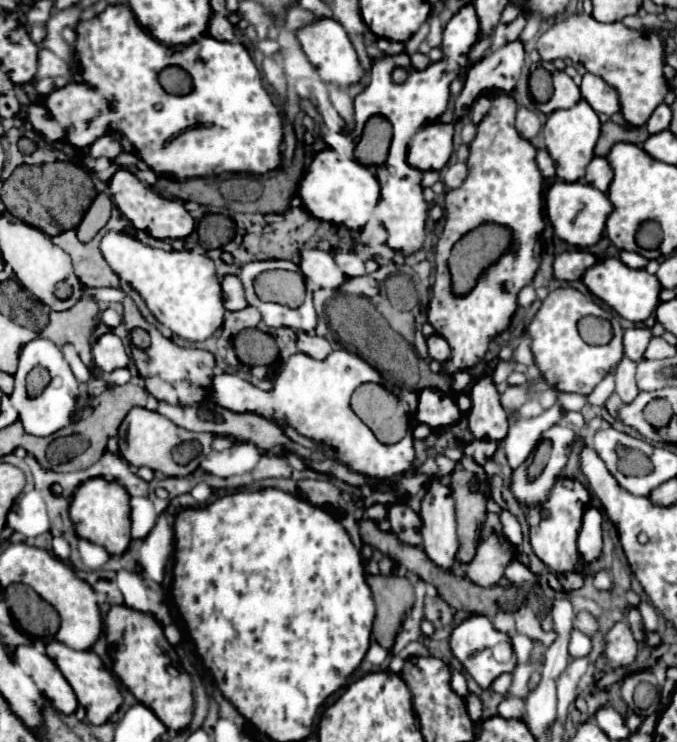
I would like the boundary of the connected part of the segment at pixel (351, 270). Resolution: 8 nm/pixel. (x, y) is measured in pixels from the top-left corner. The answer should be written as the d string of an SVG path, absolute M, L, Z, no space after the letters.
M338 252L338 254L334 256L334 260L336 260L336 264L340 266L340 270L342 270L346 276L362 276L362 274L366 274L364 262L362 262L358 256L354 256L354 254Z

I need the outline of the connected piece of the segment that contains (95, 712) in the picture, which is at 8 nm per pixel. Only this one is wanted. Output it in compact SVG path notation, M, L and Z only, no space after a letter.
M52 640L52 642L46 644L46 654L60 668L60 672L64 674L64 678L72 686L78 702L86 708L86 720L90 724L108 722L108 718L120 708L122 696L120 696L120 690L118 690L118 684L116 684L114 676L104 668L102 660L92 650L78 652L78 650L72 650L72 648L68 648L66 644L62 644L58 640Z

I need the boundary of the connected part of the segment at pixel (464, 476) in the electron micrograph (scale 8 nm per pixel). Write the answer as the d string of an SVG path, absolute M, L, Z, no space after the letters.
M456 468L452 472L452 498L456 502L456 522L458 522L458 560L472 562L478 546L478 528L486 518L486 502L488 496L482 492L470 492L472 474Z

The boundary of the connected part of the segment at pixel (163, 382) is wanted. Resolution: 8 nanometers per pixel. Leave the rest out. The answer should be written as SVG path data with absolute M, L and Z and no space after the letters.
M124 298L124 324L130 330L134 328L144 328L150 334L150 346L148 350L132 350L136 368L146 384L146 390L156 398L156 400L164 400L168 404L178 404L178 406L188 406L188 404L196 404L205 400L206 390L212 384L212 368L214 368L214 356L206 350L196 350L196 348L182 348L178 344L174 344L172 340L164 338L156 326L148 324L138 306L134 304L132 298Z

